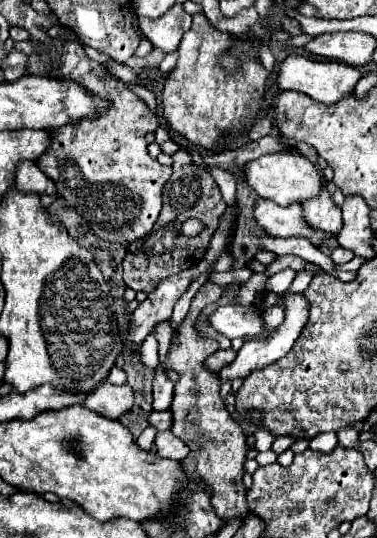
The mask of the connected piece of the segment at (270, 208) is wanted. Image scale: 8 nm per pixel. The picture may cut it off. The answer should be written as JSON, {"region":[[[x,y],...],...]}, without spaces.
{"region":[[[258,199],[254,207],[254,217],[260,227],[264,227],[274,237],[304,237],[312,241],[312,245],[320,247],[324,239],[336,237],[330,233],[310,229],[300,217],[300,203],[290,207],[280,207],[270,199]]]}

